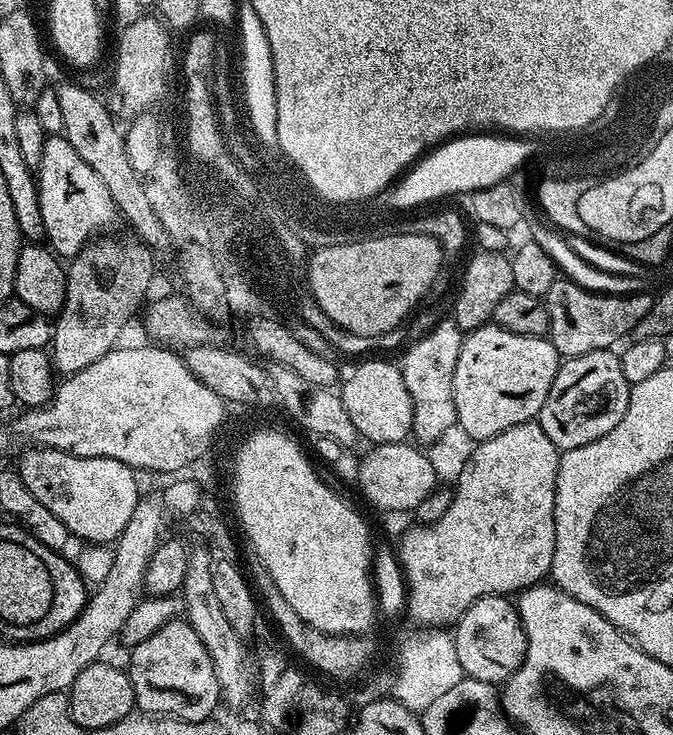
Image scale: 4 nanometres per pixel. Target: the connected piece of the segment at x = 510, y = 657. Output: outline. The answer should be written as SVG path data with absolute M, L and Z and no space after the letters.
M483 596L475 600L466 614L456 621L454 639L464 675L497 686L503 685L518 671L526 652L524 627L515 603L508 596Z

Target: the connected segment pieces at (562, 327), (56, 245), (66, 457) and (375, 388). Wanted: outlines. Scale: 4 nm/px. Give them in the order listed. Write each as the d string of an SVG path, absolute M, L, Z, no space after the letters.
M557 278L542 298L548 311L547 339L564 358L590 354L599 348L611 349L615 340L631 337L638 322L651 310L653 297L644 295L605 295L584 289L573 280Z
M62 134L45 139L42 162L34 169L34 177L42 210L43 239L57 256L77 256L93 238L101 235L103 228L118 220L116 204L110 198L110 190L106 190L106 182L78 158L74 146Z
M28 446L19 453L19 456L18 471L26 490L30 490L30 494L34 494L34 498L38 498L38 502L42 502L42 506L50 510L50 514L62 518L62 522L75 539L77 536L81 542L87 542L89 545L111 545L119 541L126 522L130 522L134 514L138 499L137 473L133 469L110 458L82 458L72 456L69 452L60 452L57 448Z
M368 360L360 364L348 376L338 391L342 398L342 406L346 406L346 414L350 414L350 422L354 422L354 430L369 445L402 444L413 435L412 419L414 406L410 398L410 390L406 390L406 382L402 378L399 367L388 360Z

